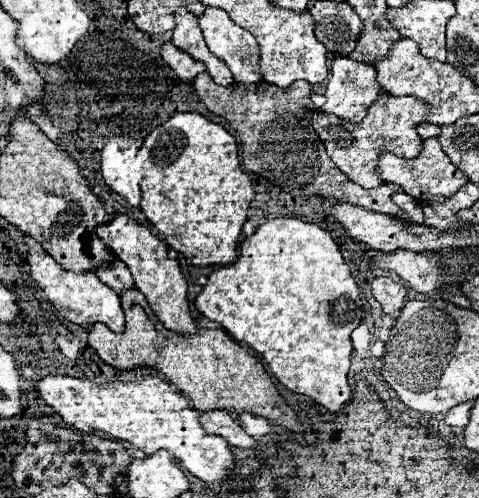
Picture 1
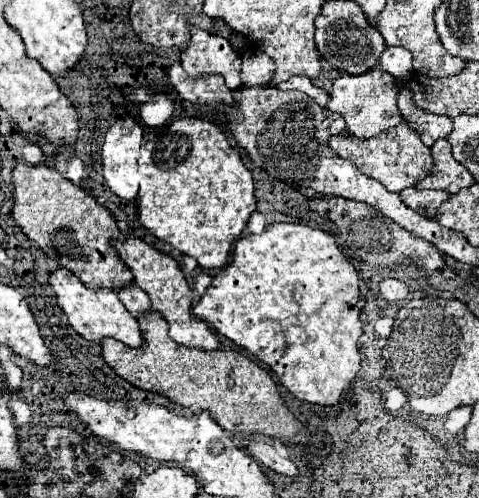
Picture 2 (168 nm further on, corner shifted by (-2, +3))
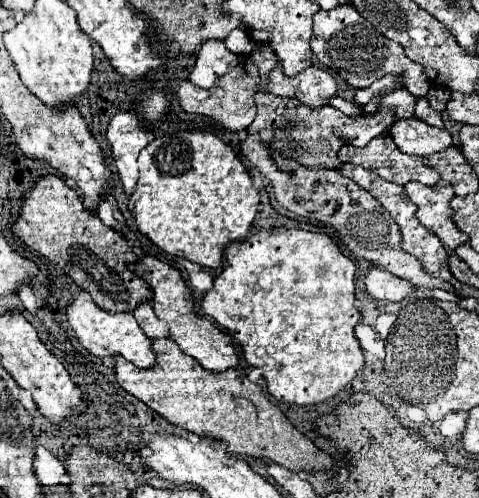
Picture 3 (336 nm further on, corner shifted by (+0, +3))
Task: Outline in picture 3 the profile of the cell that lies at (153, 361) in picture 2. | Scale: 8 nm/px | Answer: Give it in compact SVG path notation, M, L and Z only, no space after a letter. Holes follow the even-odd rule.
M172 339L152 341L158 363L152 369L138 369L124 357L116 357L116 381L124 391L154 409L176 427L198 437L226 443L228 455L248 455L278 463L290 471L324 471L332 469L332 457L322 453L308 437L304 437L284 413L266 399L260 385L250 383L238 369L224 373L208 373L198 361L182 353Z

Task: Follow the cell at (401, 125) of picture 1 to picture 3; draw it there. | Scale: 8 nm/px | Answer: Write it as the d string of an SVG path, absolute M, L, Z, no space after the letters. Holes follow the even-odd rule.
M382 133L378 137L374 137L366 147L352 147L352 145L344 145L338 153L340 161L344 163L354 163L354 165L362 165L364 169L380 175L382 179L386 181L392 181L396 185L406 185L408 181L418 181L422 185L428 185L428 187L434 187L438 183L438 173L430 167L424 165L424 159L422 157L416 157L416 155L404 155L400 153L400 149L396 149L394 141L390 135Z

